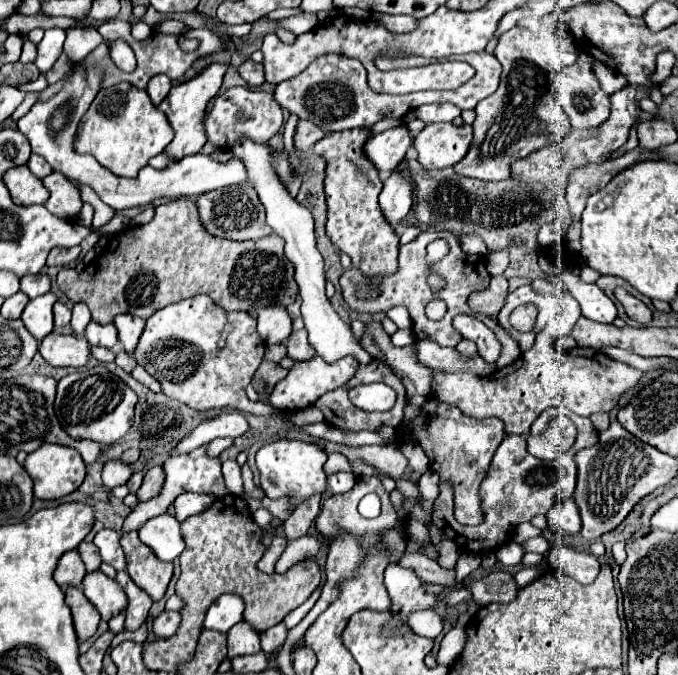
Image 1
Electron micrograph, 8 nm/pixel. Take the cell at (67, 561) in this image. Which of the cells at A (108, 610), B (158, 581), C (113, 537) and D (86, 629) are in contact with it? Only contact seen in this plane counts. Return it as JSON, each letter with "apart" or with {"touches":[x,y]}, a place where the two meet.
{"A":{"touches":[83,578]},"B":"apart","C":"apart","D":{"touches":[72,585]}}

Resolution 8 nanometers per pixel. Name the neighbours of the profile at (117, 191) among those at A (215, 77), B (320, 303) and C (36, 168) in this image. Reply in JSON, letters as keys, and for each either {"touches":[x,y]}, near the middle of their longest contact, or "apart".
{"A":{"touches":[188,155]},"B":{"touches":[244,165]},"C":{"touches":[43,159]}}

